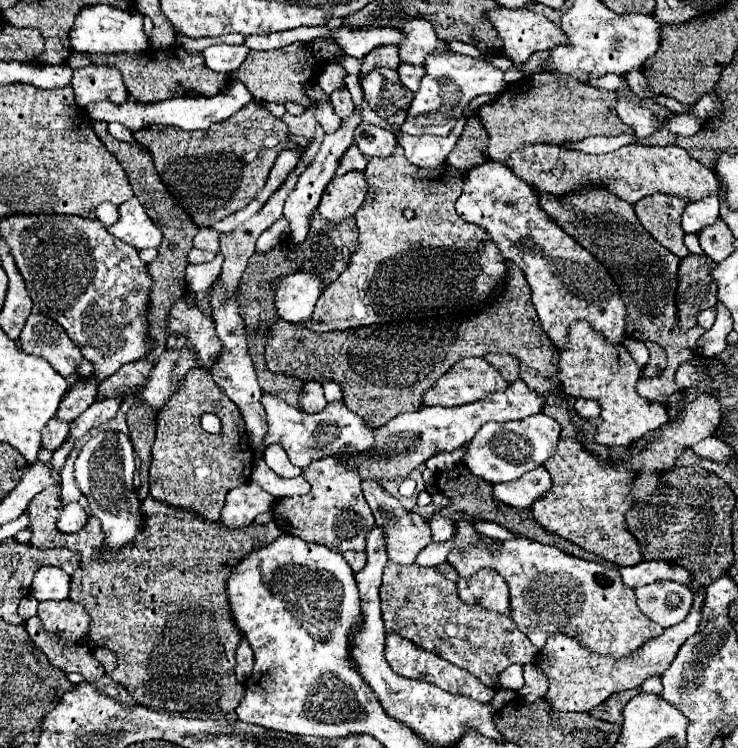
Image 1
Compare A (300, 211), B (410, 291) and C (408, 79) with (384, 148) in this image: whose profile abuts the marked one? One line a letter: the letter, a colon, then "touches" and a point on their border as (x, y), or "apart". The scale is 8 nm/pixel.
A: touches (353, 131)
B: touches (385, 156)
C: apart

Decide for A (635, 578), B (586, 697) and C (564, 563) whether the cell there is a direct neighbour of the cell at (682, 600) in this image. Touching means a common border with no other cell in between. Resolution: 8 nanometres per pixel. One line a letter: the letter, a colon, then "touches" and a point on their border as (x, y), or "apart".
A: touches (668, 580)
B: touches (687, 614)
C: touches (644, 613)

